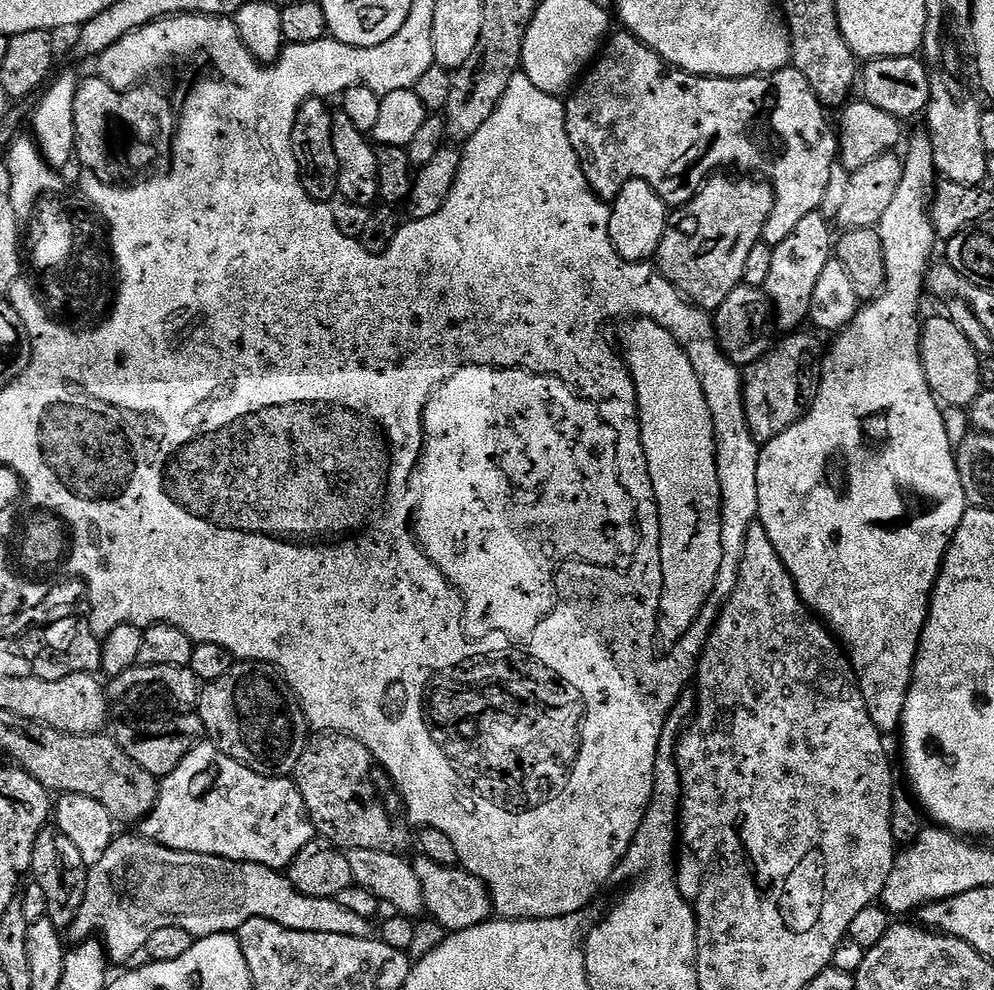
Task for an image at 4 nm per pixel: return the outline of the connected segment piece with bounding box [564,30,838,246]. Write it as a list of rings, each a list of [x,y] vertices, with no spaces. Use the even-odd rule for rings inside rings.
[[[620,30],[620,33],[615,36],[616,33],[605,43],[602,49],[603,55],[587,69],[586,75],[575,85],[574,91],[567,97],[564,106],[566,134],[570,134],[570,146],[574,146],[574,154],[578,154],[582,174],[586,174],[586,182],[592,193],[605,202],[611,202],[620,193],[622,186],[626,186],[626,182],[641,180],[650,186],[654,186],[654,190],[663,198],[665,204],[679,206],[691,202],[699,194],[700,187],[708,181],[708,177],[723,169],[720,168],[723,164],[733,164],[734,167],[741,168],[741,170],[736,170],[744,174],[764,174],[760,172],[772,168],[770,183],[776,201],[774,202],[772,217],[768,220],[766,240],[773,246],[786,242],[786,238],[790,238],[790,234],[794,234],[798,222],[802,222],[802,218],[806,218],[806,214],[819,209],[822,198],[826,198],[826,186],[830,182],[830,170],[838,162],[837,129],[834,127],[833,121],[832,124],[828,121],[829,113],[821,104],[820,99],[812,93],[810,82],[806,82],[804,75],[791,66],[781,68],[779,72],[769,72],[762,76],[743,76],[737,80],[722,78],[721,76],[696,76],[692,72],[683,72],[681,68],[673,68],[657,52],[650,50],[638,37],[627,30]]]

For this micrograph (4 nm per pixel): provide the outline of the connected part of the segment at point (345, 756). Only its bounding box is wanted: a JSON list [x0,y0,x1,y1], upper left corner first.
[294,734,414,853]

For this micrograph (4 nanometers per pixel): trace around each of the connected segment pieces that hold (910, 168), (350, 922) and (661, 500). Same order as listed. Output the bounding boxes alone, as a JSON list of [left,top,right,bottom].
[[758,134,970,734],[68,834,374,966],[626,316,724,658]]

